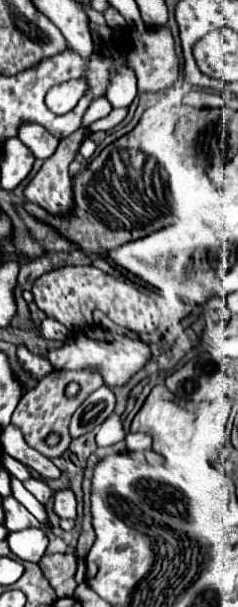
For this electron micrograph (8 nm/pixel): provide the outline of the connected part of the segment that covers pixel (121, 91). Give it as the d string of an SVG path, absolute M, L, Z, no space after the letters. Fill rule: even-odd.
M119 71L119 75L115 75L115 79L111 81L111 87L107 89L107 101L111 103L113 109L129 107L135 95L137 95L135 75L131 75L131 71Z

